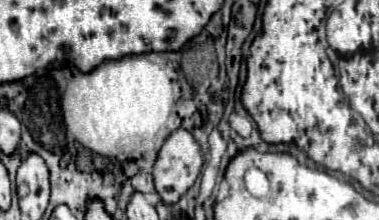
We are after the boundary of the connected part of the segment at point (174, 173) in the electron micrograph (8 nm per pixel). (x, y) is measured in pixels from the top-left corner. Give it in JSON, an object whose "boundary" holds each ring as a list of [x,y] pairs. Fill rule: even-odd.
{"boundary":[[[185,128],[169,134],[153,166],[155,188],[161,200],[165,204],[177,202],[193,186],[201,166],[203,152],[195,136]]]}

